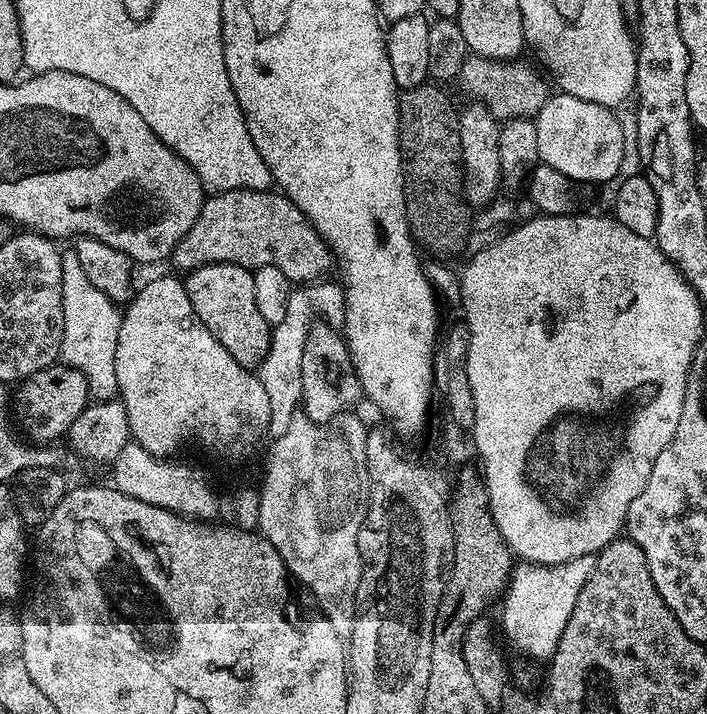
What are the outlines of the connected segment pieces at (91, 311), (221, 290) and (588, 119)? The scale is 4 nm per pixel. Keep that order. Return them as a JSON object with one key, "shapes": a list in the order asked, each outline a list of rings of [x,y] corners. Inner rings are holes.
{"shapes":[[[[75,251],[62,255],[62,310],[64,333],[60,355],[63,363],[76,368],[86,378],[88,391],[96,400],[106,400],[117,395],[118,378],[114,374],[114,350],[118,342],[121,309],[117,301],[106,298],[78,266]]],[[[203,264],[183,277],[184,289],[194,306],[194,314],[214,334],[214,338],[238,362],[249,370],[259,369],[268,352],[270,325],[258,312],[254,298],[254,276],[237,264]]],[[[552,94],[534,119],[538,130],[536,155],[539,163],[554,167],[566,178],[581,181],[588,186],[600,186],[605,182],[612,182],[612,179],[615,181],[620,176],[624,135],[613,109],[586,102],[582,98]]]]}

